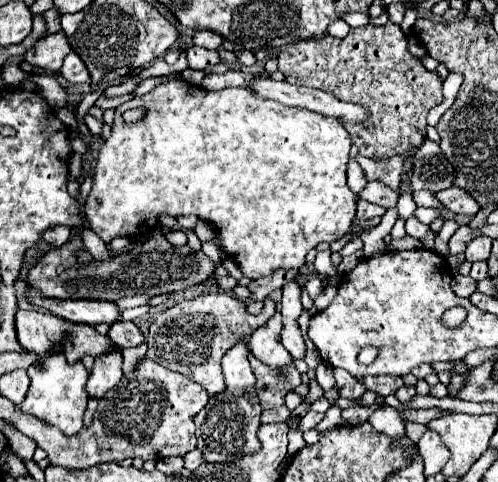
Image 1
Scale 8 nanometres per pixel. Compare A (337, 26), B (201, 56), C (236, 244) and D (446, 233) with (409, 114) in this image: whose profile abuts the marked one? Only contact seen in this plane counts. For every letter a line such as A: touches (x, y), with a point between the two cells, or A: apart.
A: touches (338, 37)
B: apart
C: touches (348, 133)
D: apart

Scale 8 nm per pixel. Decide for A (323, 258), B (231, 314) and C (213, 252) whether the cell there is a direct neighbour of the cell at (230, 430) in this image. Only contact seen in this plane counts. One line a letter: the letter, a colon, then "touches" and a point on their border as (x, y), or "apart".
A: apart
B: touches (221, 368)
C: apart

